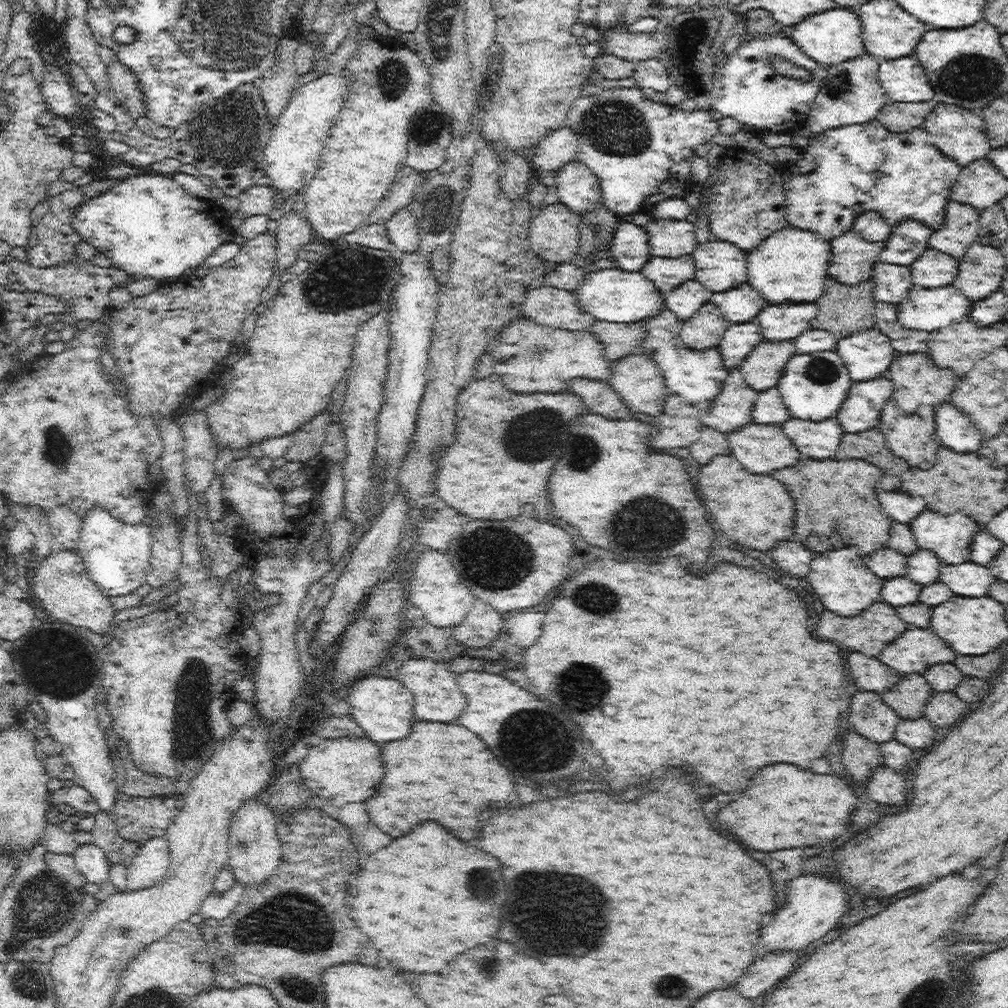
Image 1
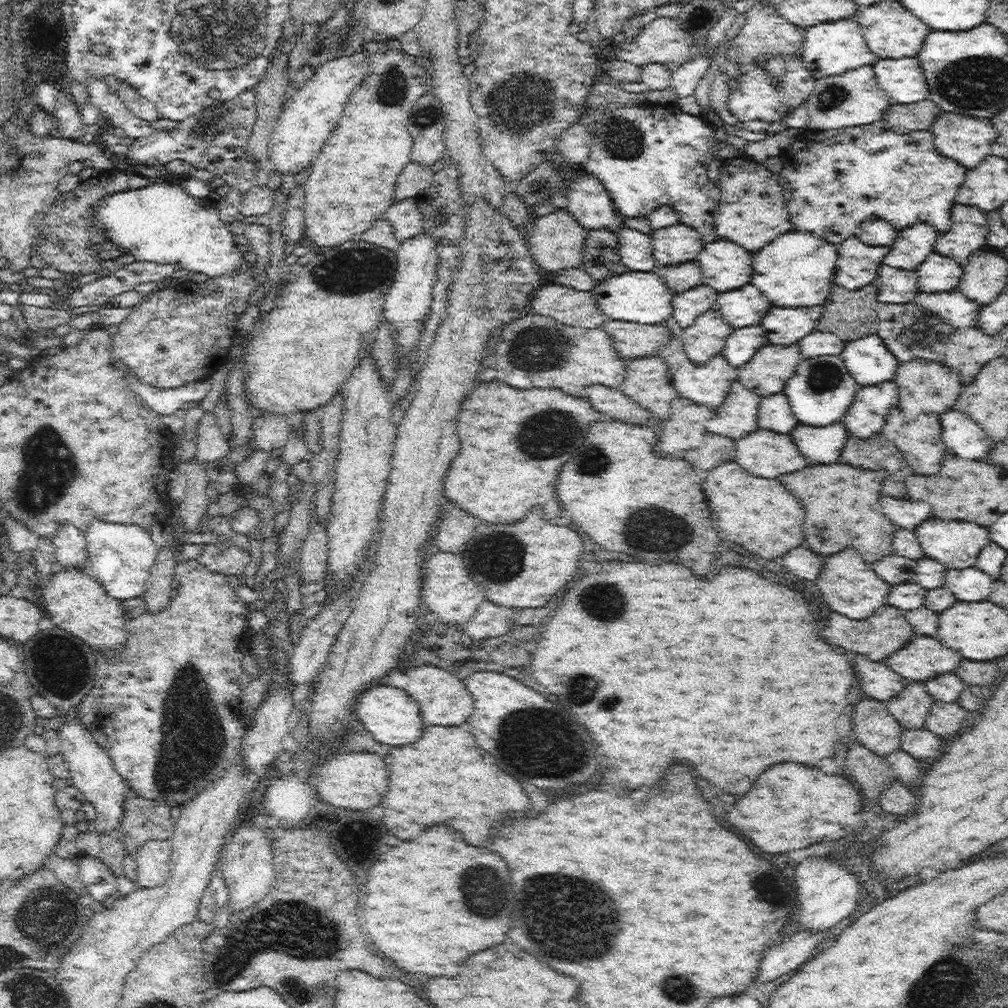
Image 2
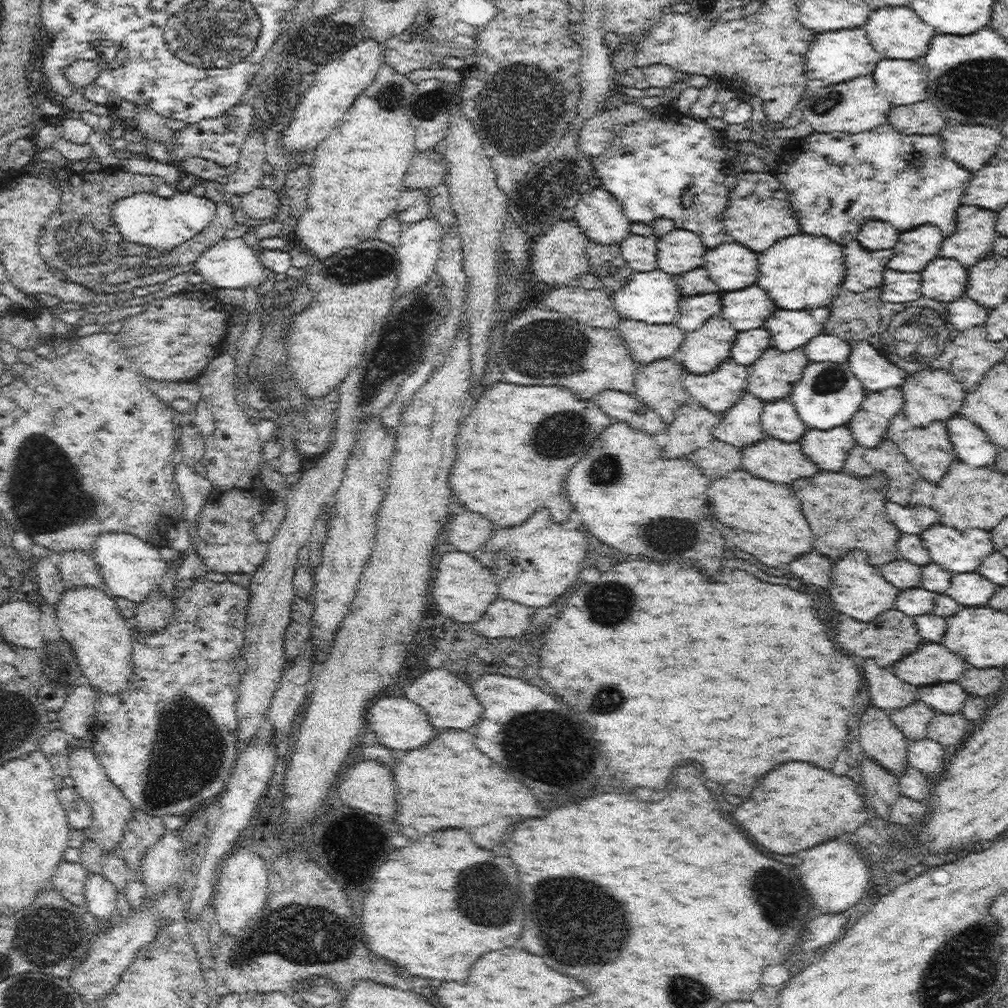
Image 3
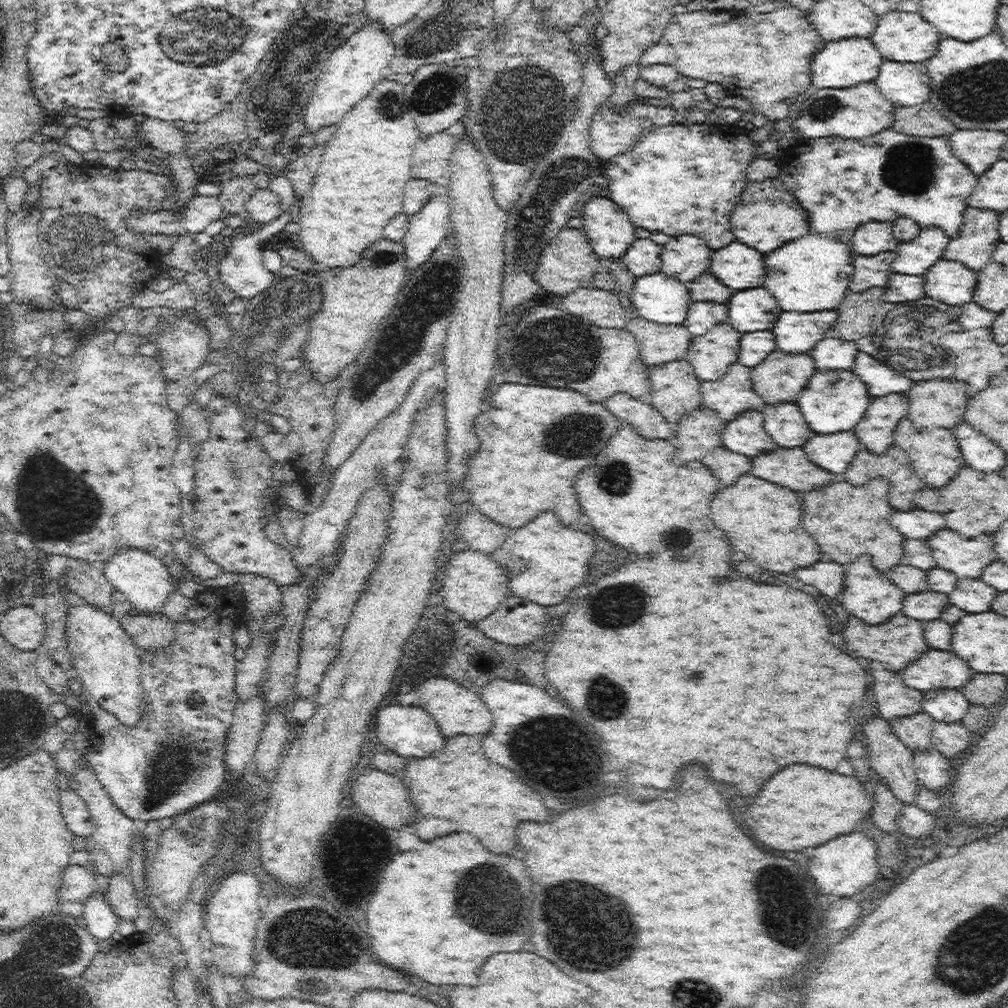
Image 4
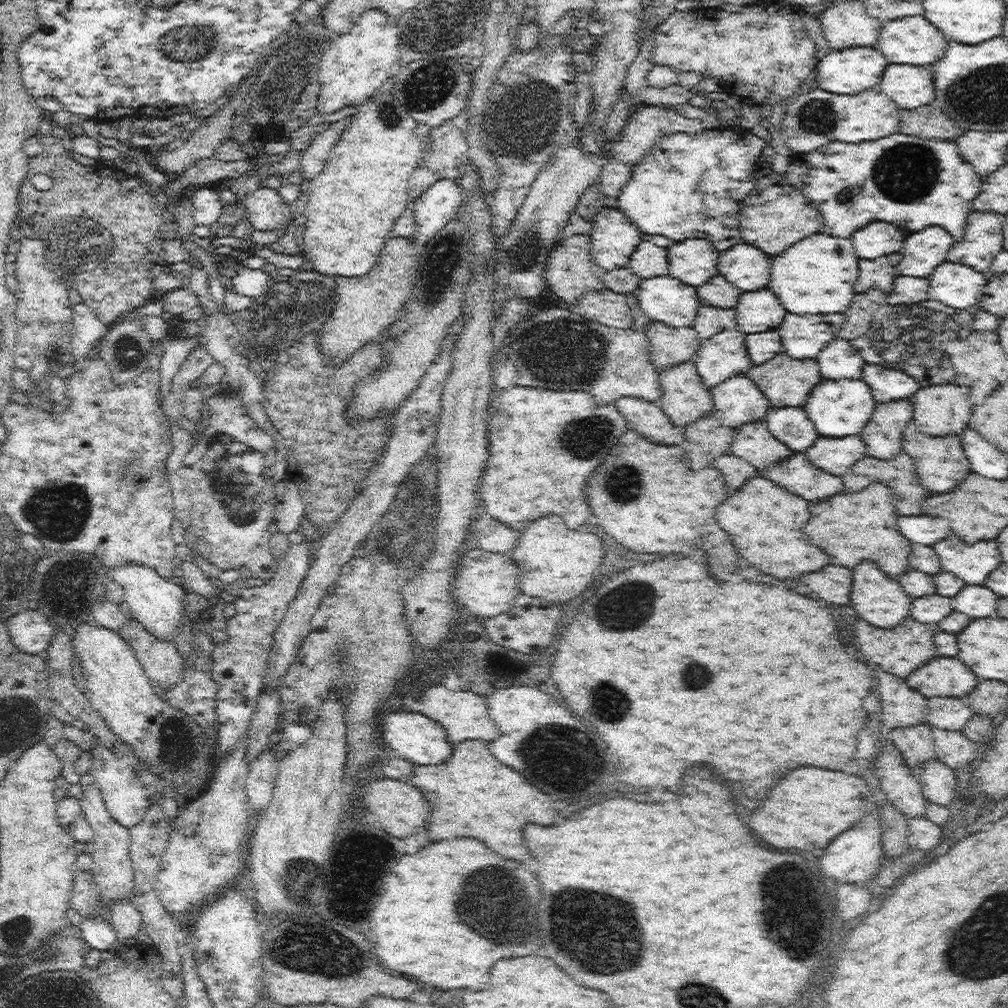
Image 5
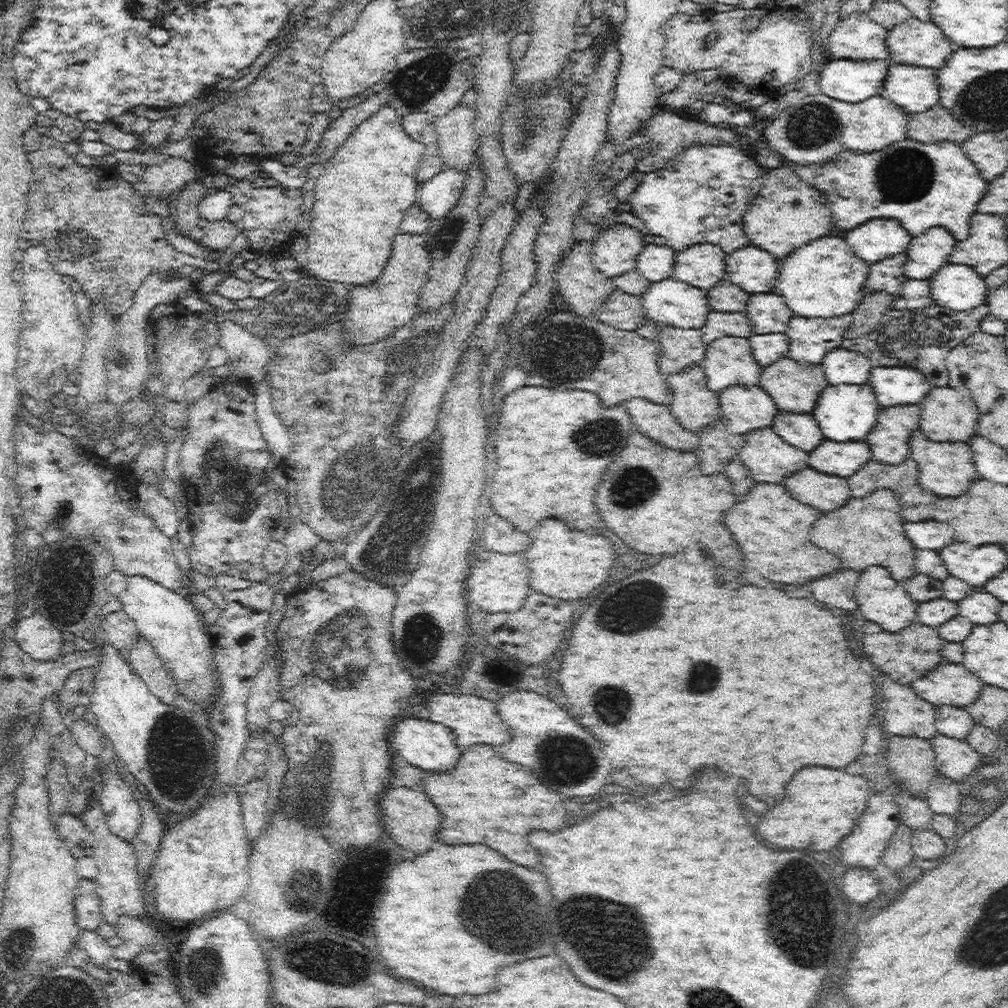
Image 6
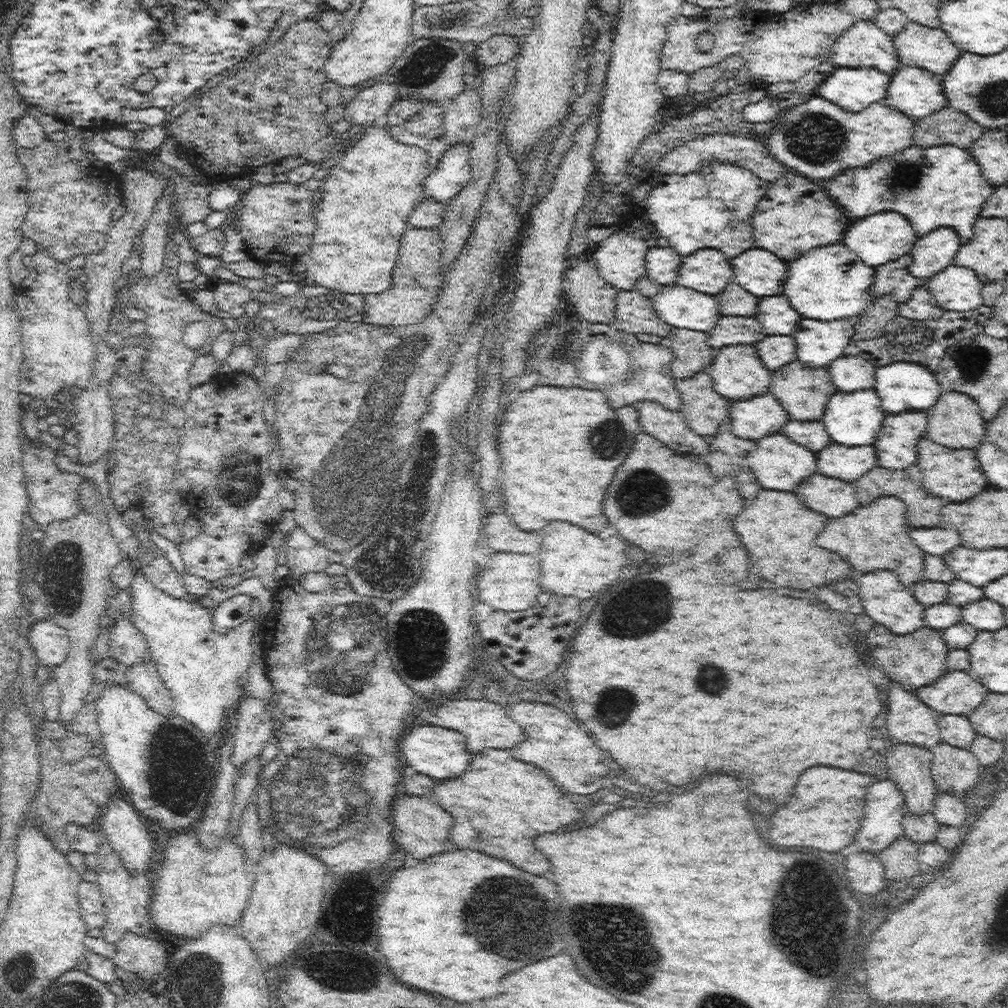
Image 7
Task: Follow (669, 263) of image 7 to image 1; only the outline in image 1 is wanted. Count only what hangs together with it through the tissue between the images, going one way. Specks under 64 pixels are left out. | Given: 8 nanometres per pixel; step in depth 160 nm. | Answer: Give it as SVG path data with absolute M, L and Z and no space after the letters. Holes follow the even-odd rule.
M620 222L615 233L613 253L619 267L630 272L642 271L652 257L646 230L634 223Z

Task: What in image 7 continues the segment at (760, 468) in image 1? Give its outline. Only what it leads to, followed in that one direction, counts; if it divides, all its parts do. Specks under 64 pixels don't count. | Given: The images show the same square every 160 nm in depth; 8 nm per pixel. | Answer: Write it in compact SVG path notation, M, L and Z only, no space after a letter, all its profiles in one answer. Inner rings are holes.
M818 472L804 481L798 498L816 512L828 518L842 518L862 506L856 494L855 483L830 478Z

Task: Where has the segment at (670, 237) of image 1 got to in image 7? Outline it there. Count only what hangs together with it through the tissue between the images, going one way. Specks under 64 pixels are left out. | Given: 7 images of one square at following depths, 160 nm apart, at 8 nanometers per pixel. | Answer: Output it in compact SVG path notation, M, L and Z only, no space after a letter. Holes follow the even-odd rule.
M705 248L683 257L676 284L718 296L734 282L731 261L718 249Z

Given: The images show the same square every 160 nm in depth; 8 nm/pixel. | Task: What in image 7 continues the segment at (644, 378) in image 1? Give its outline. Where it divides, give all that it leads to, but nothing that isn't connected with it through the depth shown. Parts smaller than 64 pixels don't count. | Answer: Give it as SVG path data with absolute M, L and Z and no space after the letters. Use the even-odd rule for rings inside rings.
M700 371L677 385L683 402L680 412L685 415L690 428L709 439L718 436L718 428L731 420L733 402L715 389L710 372Z

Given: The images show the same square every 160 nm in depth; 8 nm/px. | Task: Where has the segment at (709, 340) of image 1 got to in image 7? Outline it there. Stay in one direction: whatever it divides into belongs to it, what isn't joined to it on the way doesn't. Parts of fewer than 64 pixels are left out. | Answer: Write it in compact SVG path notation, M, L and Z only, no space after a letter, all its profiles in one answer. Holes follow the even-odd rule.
M757 345L727 346L718 351L718 356L709 372L713 376L715 389L722 396L732 402L738 402L769 392L774 372L765 365Z

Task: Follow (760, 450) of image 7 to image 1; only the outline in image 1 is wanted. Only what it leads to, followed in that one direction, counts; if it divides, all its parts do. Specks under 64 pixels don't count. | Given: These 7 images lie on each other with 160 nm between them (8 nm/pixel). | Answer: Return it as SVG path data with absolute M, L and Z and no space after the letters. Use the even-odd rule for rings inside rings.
M738 368L732 369L718 398L707 405L701 424L720 432L735 433L753 422L752 411L758 395L746 384Z

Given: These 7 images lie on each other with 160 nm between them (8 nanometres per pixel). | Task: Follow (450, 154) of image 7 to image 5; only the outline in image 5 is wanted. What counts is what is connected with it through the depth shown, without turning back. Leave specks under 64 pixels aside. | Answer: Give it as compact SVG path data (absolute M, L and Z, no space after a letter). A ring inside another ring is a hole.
M440 178L425 192L418 194L411 203L418 225L418 234L413 239L415 246L420 247L434 237L460 212L465 200L459 180L452 178Z

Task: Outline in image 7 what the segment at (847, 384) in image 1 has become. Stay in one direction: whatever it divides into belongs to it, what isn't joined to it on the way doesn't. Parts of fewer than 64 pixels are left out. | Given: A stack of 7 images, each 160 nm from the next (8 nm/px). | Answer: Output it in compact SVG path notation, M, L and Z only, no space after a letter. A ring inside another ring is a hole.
M874 389L860 390L854 394L839 391L828 401L823 421L834 443L853 447L866 446L876 442L888 414L884 412L881 398Z

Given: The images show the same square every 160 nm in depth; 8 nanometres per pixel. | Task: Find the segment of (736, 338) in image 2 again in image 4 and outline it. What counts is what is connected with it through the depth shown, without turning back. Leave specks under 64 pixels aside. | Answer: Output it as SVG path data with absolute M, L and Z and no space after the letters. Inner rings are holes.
M747 332L742 334L738 363L753 367L759 365L774 349L777 348L774 332Z

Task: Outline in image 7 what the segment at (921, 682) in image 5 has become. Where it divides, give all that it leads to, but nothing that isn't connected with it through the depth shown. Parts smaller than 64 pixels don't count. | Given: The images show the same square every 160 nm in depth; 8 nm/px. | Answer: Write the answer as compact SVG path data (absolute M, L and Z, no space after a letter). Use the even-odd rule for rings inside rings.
M948 672L947 676L917 691L918 698L942 715L967 717L986 698L988 688L967 672Z

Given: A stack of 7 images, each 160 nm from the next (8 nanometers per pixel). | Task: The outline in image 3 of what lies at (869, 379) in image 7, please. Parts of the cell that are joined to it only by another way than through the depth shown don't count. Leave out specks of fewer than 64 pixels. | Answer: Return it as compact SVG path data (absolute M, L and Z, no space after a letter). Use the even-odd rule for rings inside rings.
M827 333L815 336L804 347L812 363L848 361L853 349L853 346L845 340Z

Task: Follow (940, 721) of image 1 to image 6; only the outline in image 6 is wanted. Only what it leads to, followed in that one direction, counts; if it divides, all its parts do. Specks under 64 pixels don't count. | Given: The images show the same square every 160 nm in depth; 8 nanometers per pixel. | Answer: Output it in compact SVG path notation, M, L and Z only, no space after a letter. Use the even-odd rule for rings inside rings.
M937 734L931 741L937 775L968 786L968 778L980 765L980 755L965 741Z

